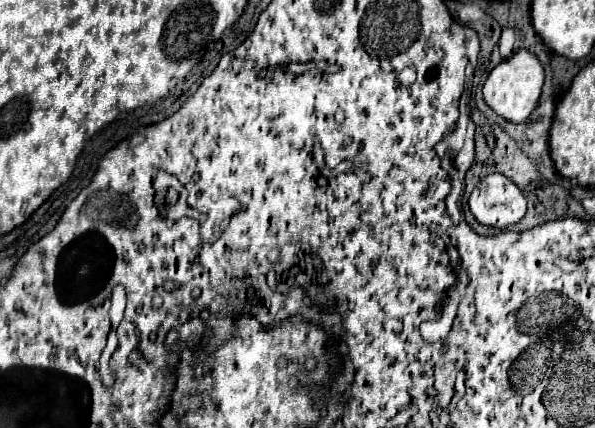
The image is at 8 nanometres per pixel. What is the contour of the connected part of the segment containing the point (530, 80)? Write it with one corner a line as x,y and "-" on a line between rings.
521,49
511,59
501,61
489,73
489,77
483,85
483,99
505,121
523,123
531,115
531,111
537,107
541,87
543,87
543,67
541,67
539,59
531,51

